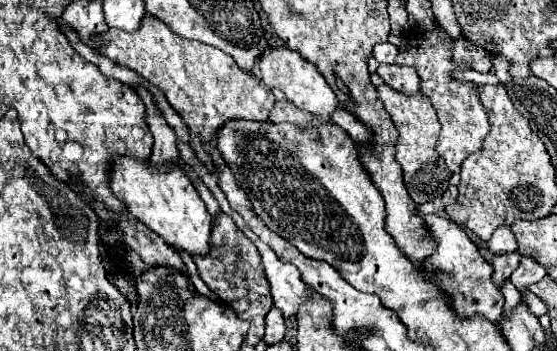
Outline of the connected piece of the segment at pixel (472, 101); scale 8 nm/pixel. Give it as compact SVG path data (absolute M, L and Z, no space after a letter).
M437 26L437 30L429 34L421 34L421 32L417 34L417 30L411 30L405 34L405 42L407 46L399 48L399 56L395 62L413 66L417 70L421 78L421 92L425 92L425 96L431 98L441 124L437 154L445 158L447 166L453 172L459 172L463 160L469 154L481 150L485 136L489 134L489 114L485 114L485 106L481 106L481 98L477 98L477 84L459 82L453 78L455 70L465 72L471 70L471 66L457 66L457 62L453 62L451 52L453 52L455 38L451 38L441 26Z

